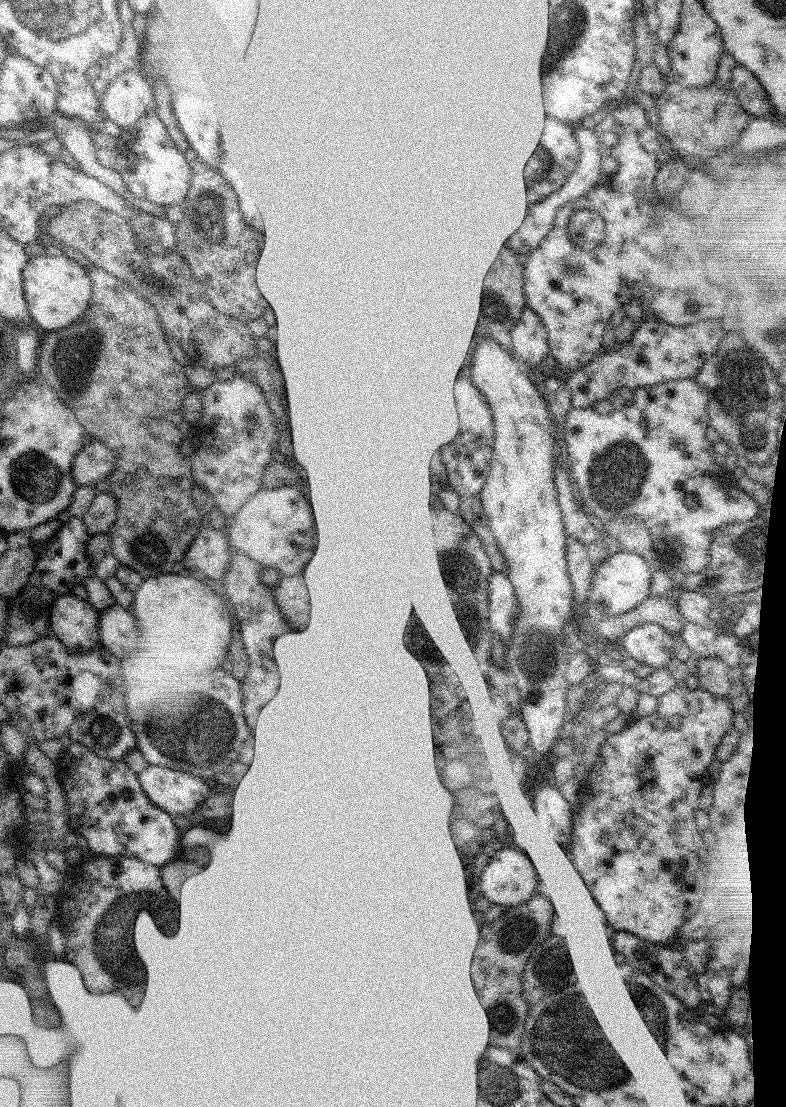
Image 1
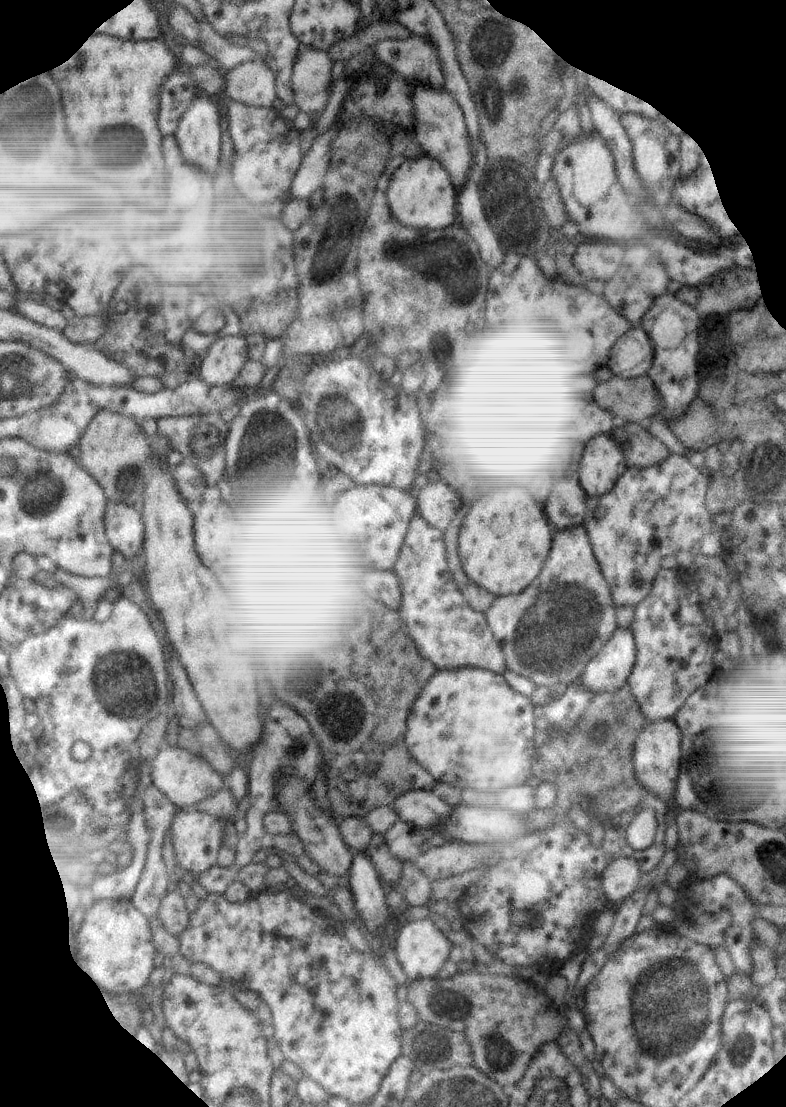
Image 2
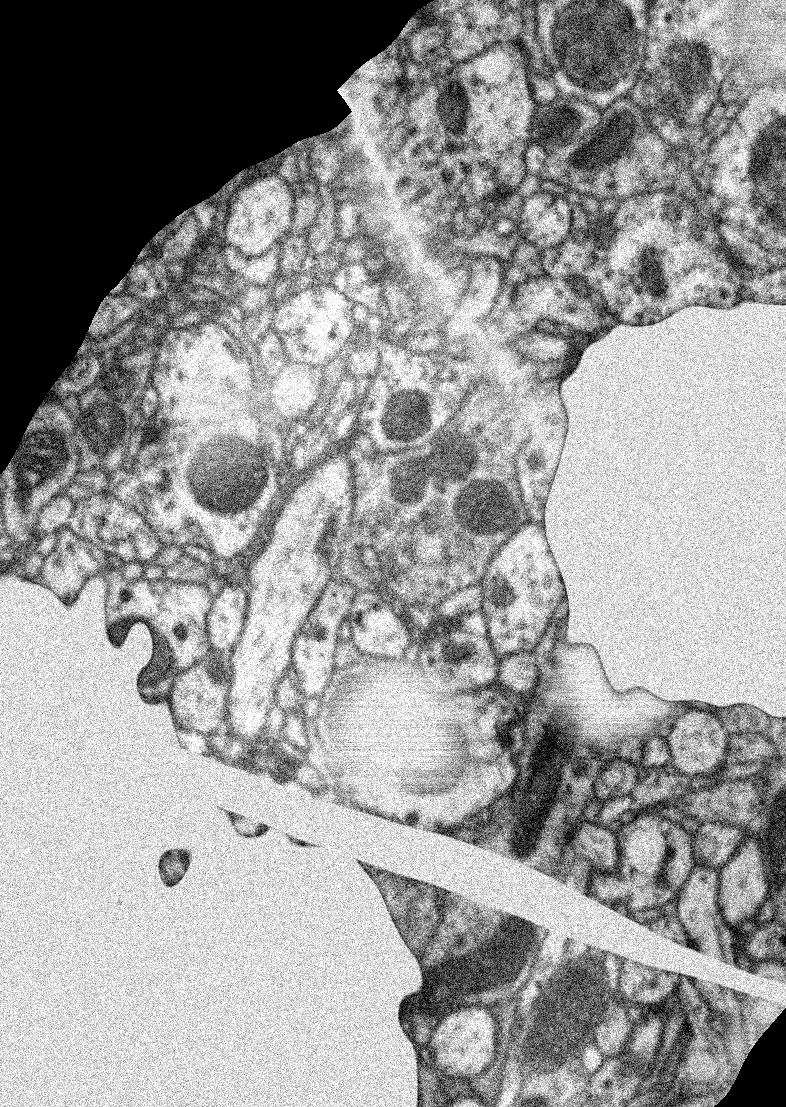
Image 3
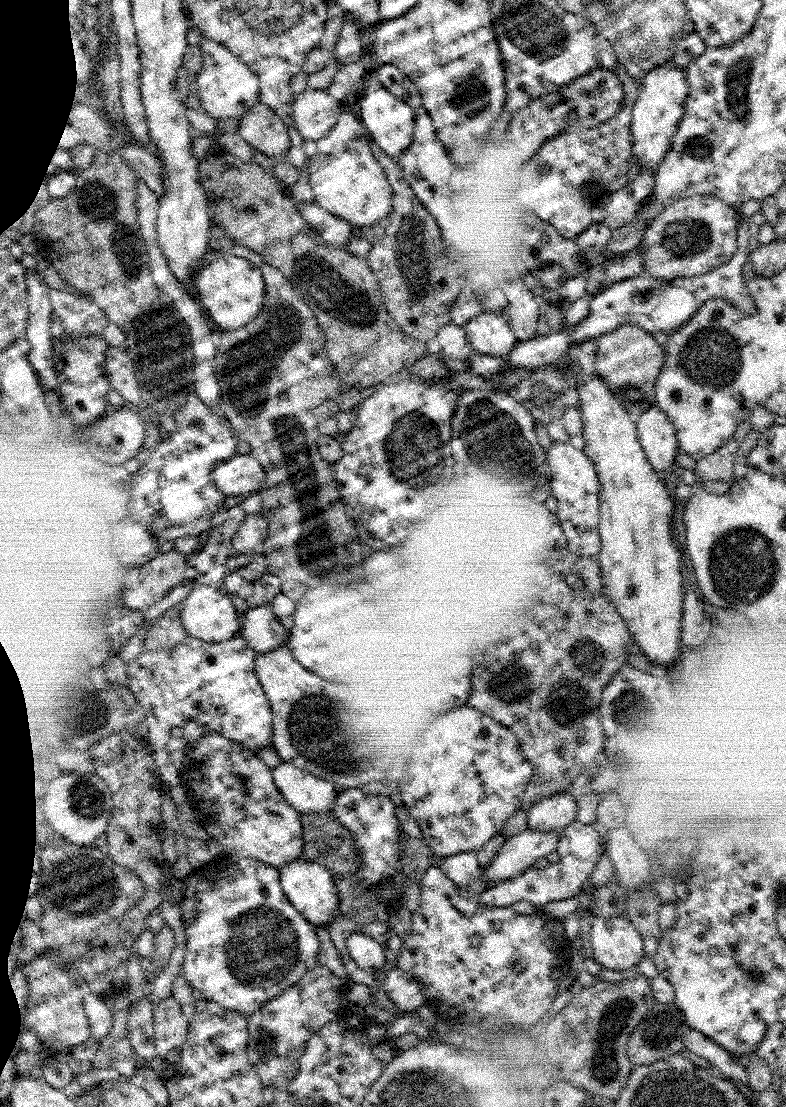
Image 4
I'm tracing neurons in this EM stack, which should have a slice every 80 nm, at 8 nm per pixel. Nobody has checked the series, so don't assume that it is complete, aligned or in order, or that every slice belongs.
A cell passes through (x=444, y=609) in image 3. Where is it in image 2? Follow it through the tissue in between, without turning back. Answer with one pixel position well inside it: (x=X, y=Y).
(x=380, y=586)

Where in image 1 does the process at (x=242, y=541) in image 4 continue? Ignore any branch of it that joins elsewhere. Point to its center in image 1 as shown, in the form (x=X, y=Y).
(x=102, y=513)

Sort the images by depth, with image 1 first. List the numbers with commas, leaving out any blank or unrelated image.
1, 2, 4, 3

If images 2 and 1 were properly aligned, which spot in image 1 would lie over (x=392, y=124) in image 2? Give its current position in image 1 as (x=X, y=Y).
(x=32, y=216)

